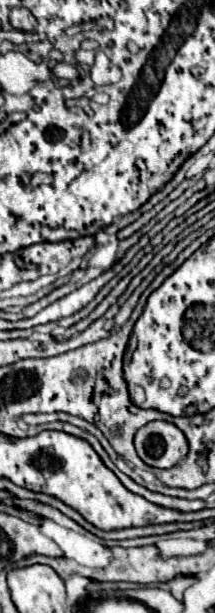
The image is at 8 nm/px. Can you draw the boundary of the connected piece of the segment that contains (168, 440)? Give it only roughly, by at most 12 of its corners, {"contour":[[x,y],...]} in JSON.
{"contour":[[155,420],[135,434],[147,466],[171,468],[189,444],[175,424]]}

